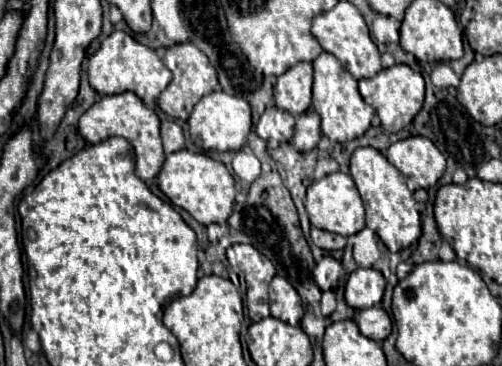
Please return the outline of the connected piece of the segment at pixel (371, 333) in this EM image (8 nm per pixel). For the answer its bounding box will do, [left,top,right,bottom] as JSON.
[355,305,393,343]

